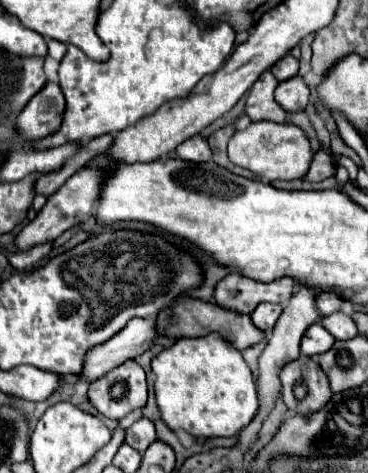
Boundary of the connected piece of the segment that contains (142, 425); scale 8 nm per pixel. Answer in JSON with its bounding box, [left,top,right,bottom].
[125,418,155,454]

